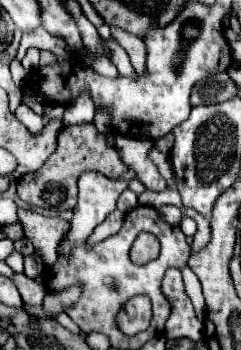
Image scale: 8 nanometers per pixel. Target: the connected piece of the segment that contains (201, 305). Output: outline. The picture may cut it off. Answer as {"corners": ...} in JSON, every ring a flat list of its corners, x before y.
{"corners":[[184,266,181,269,182,276,184,276,184,284,186,284,186,292,194,304,194,310,196,310,196,316,200,320,204,320,204,314,206,314,206,302,204,302,204,296,202,296,202,288,200,288,200,282,196,278,196,274]]}

